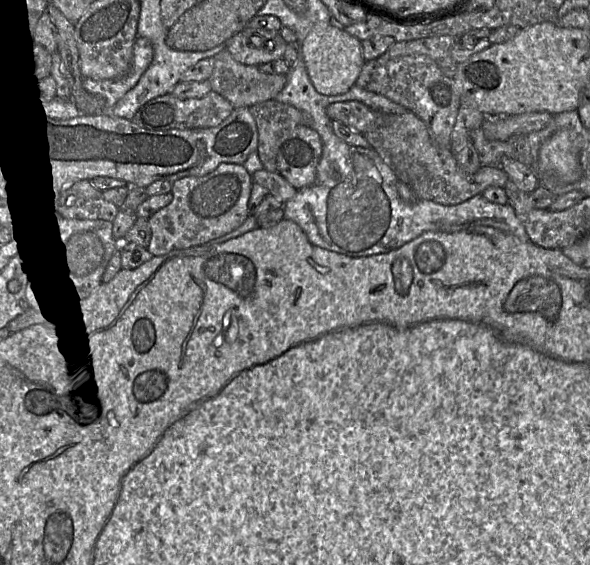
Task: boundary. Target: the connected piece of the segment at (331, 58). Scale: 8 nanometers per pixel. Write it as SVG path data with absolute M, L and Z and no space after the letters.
M318 23L300 42L301 59L316 91L322 95L346 93L355 84L365 63L361 41L329 23Z

